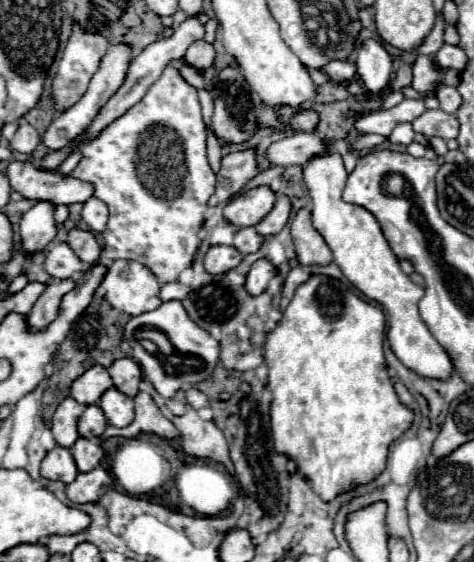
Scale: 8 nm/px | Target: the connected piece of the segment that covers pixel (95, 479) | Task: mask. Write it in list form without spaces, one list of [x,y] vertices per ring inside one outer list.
[[[95,468],[91,472],[79,474],[75,482],[67,486],[67,498],[71,502],[97,502],[109,488],[113,486],[113,478],[107,470]]]

